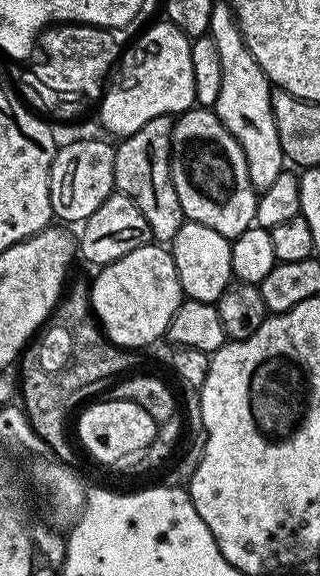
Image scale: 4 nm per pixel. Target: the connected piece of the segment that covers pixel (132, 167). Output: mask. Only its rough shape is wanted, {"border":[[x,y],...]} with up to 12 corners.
{"border":[[175,119],[148,120],[114,152],[114,185],[144,212],[151,239],[184,221],[170,179]]}

